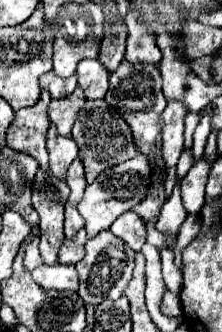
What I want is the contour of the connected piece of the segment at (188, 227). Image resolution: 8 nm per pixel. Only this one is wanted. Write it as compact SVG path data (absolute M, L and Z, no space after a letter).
M190 213L190 215L186 217L186 221L182 223L180 231L178 231L176 249L174 249L174 261L176 261L176 265L180 269L182 268L180 259L182 259L184 247L186 247L190 241L194 241L194 239L200 235L200 231L202 231L202 217L200 217L200 213Z

